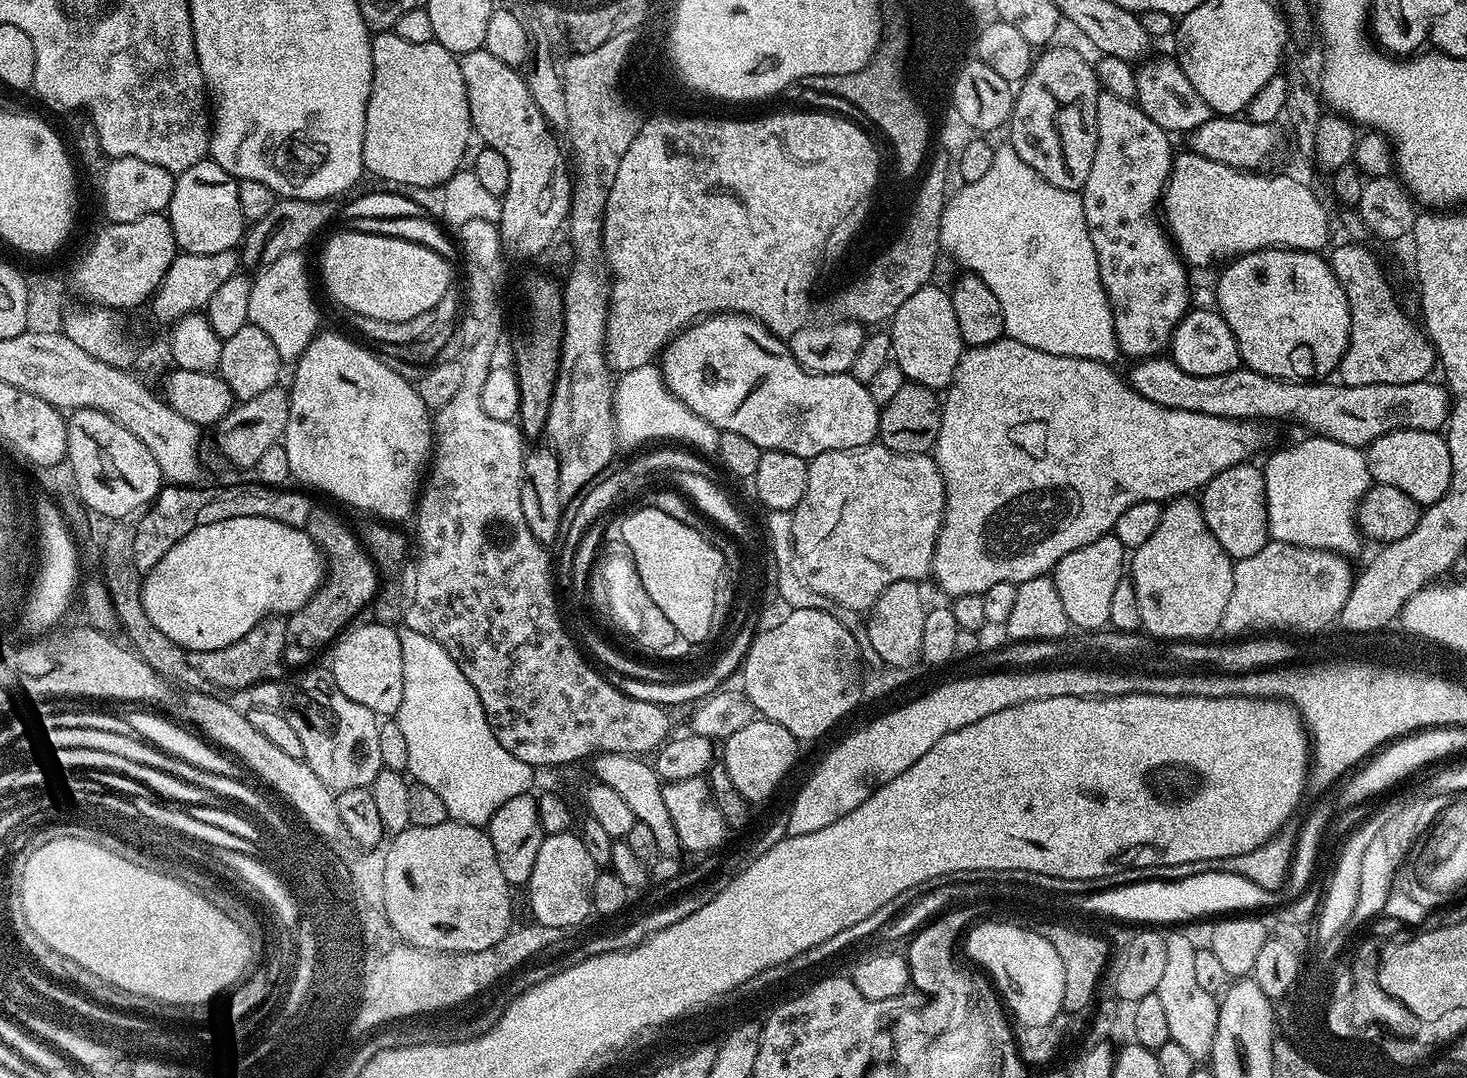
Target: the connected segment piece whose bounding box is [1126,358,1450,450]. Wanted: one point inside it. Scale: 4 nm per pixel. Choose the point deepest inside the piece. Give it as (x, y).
(1358, 416)

